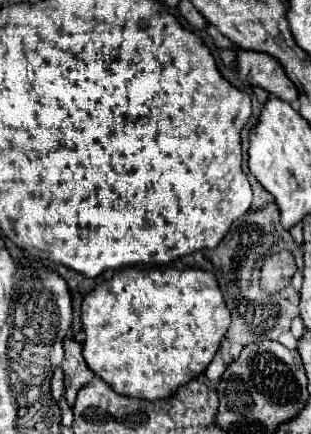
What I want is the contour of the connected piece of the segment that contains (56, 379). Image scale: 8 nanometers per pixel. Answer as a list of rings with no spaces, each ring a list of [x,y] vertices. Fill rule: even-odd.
[[[56,368],[54,376],[52,376],[52,396],[56,402],[60,402],[64,396],[64,372],[62,372],[62,368]]]

